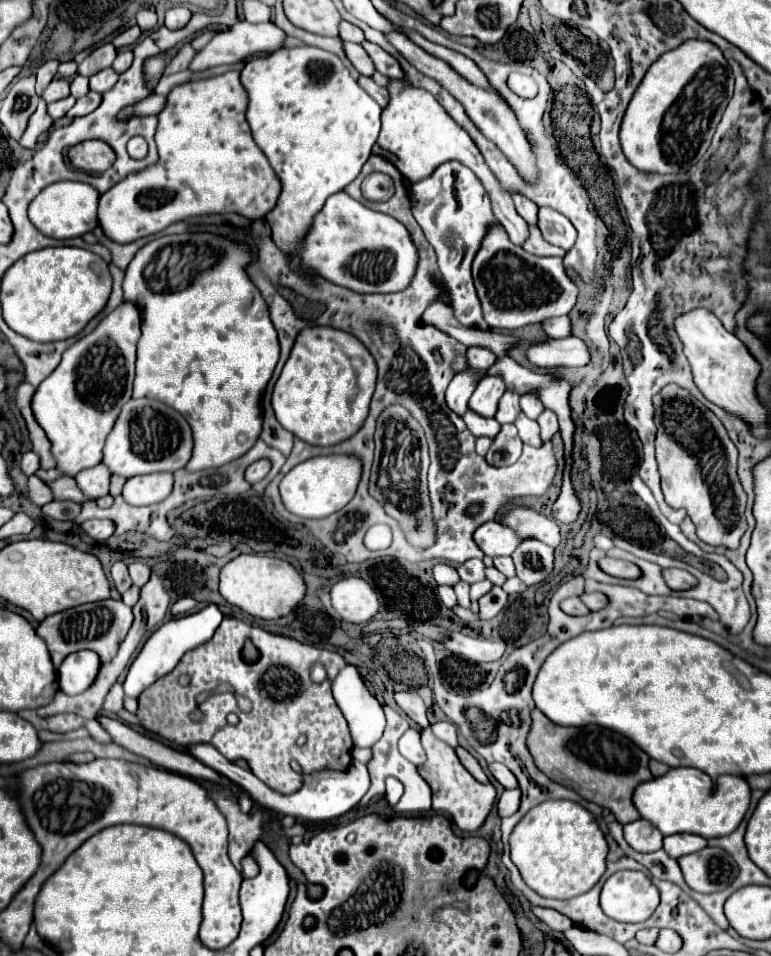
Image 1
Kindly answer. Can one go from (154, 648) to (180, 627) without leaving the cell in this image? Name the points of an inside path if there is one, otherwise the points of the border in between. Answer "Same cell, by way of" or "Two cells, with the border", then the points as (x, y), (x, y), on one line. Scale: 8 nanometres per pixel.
Same cell, by way of (167, 633)

